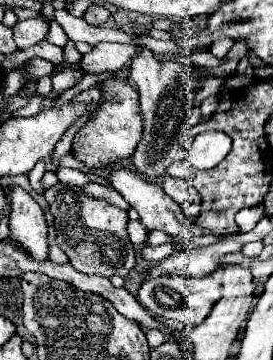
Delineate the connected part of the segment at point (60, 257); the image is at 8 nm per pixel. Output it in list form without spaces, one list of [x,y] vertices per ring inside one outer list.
[[[46,209],[44,210],[44,215],[48,223],[49,258],[57,264],[67,263],[67,255],[60,249],[60,247],[56,243],[56,229],[54,227],[54,217]]]

